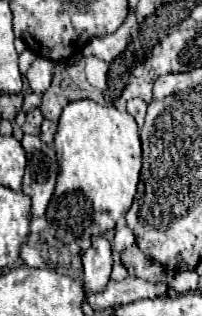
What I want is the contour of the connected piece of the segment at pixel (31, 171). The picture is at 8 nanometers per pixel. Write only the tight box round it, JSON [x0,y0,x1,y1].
[22,135,58,217]

